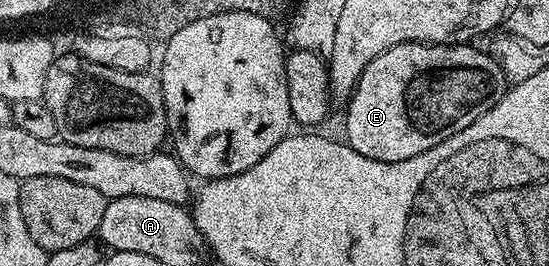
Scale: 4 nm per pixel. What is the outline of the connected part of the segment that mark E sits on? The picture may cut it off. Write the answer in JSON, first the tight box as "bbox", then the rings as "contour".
{"bbox":[347,42,509,160],"contour":[[[406,42],[381,52],[381,56],[377,56],[367,65],[365,72],[361,72],[359,82],[349,95],[347,145],[361,152],[361,156],[369,156],[369,160],[409,160],[409,156],[417,156],[449,140],[449,136],[461,132],[461,128],[469,128],[477,116],[485,116],[485,112],[489,112],[489,108],[493,108],[493,104],[507,93],[509,81],[495,55],[471,45],[475,44]]]}

